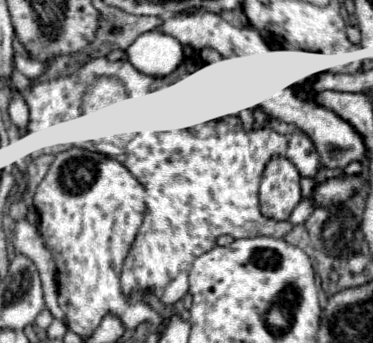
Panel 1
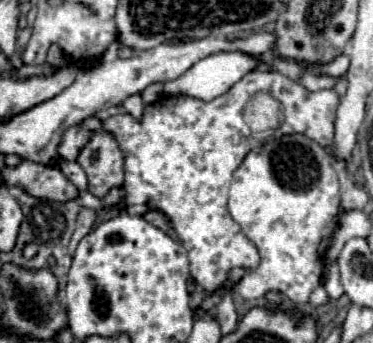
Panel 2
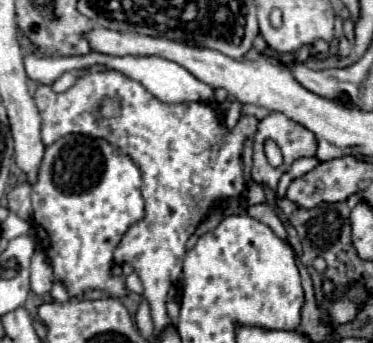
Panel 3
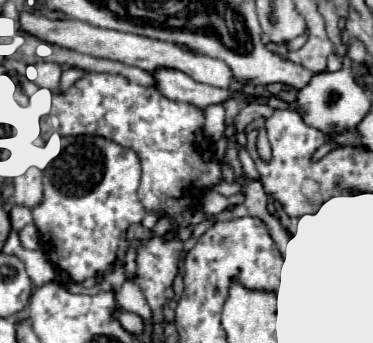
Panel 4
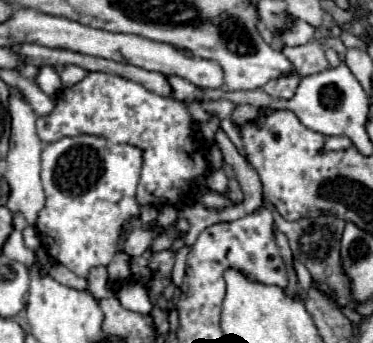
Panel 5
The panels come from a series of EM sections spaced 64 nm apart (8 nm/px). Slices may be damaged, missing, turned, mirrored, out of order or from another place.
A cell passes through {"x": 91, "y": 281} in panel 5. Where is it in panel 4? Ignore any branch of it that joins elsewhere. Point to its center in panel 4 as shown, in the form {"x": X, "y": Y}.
{"x": 131, "y": 322}

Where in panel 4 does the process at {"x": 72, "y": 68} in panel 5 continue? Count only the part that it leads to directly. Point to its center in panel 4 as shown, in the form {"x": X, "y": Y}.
{"x": 70, "y": 77}

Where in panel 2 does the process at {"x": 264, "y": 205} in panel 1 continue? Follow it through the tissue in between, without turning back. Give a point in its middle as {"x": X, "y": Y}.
{"x": 101, "y": 159}

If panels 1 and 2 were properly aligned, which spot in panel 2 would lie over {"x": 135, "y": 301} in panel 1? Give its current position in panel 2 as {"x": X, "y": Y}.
{"x": 244, "y": 273}

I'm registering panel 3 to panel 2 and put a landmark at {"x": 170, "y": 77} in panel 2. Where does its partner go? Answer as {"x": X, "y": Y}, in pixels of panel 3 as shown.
{"x": 202, "y": 77}

